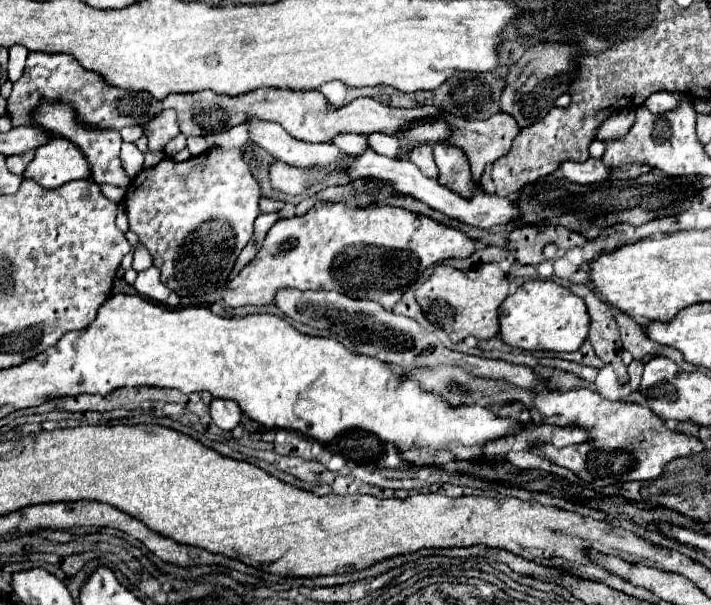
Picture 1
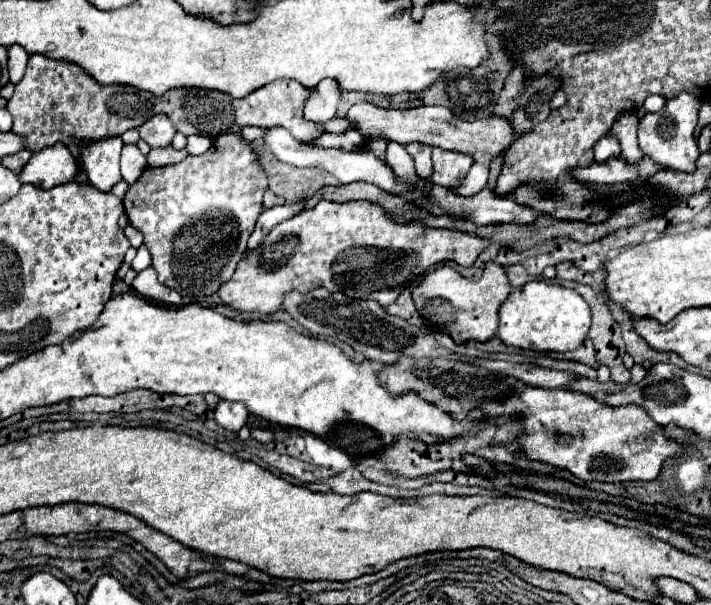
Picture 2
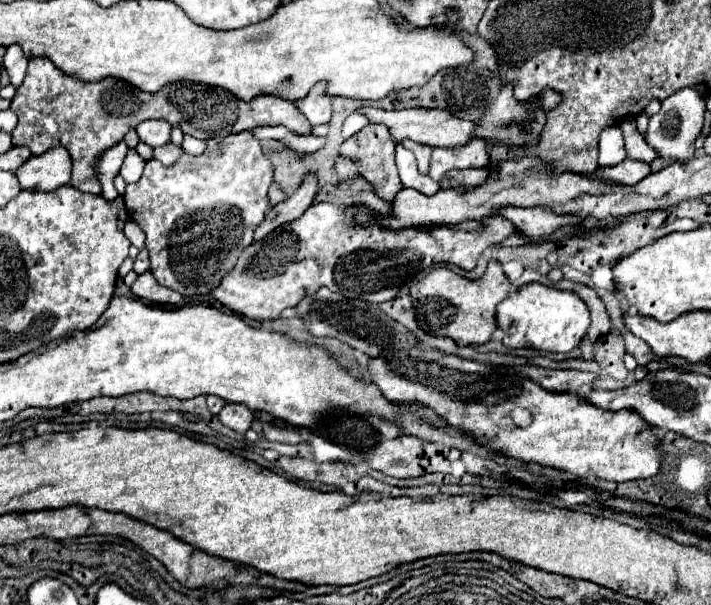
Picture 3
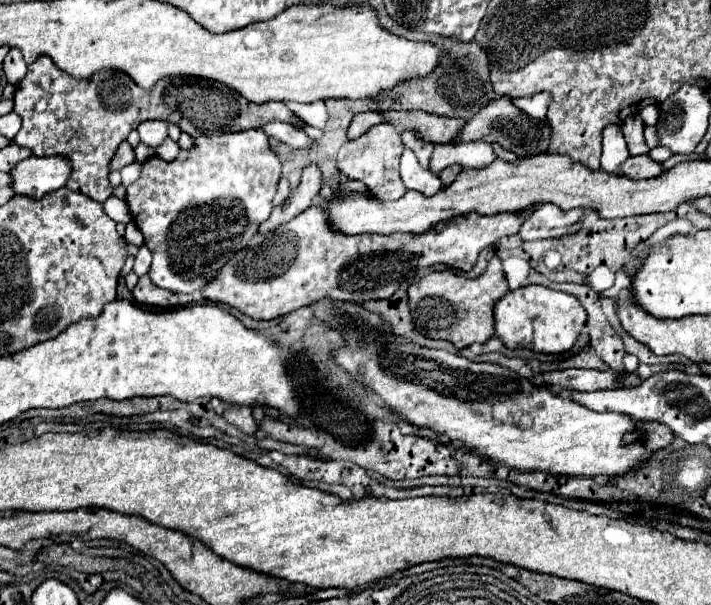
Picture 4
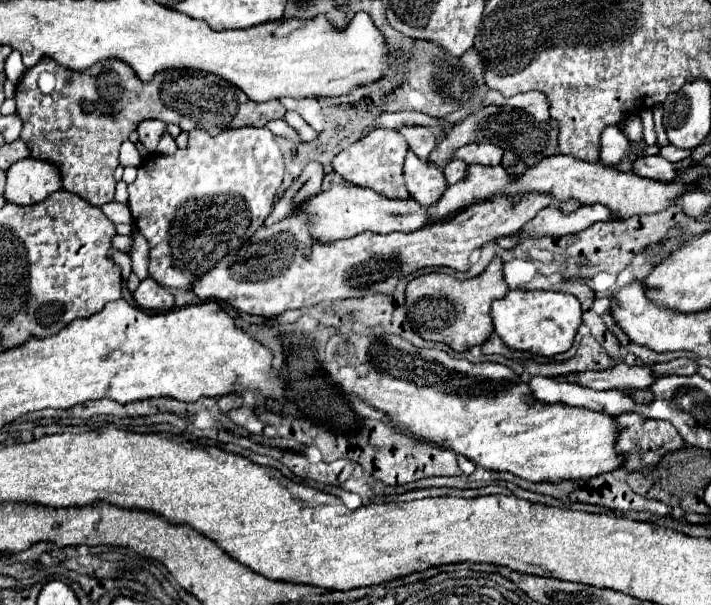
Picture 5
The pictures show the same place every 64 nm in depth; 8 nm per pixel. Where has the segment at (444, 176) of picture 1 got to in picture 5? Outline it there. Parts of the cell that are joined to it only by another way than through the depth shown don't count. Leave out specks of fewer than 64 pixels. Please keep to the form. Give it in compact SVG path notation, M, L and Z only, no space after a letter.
M468 144L456 150L454 158L460 158L468 164L480 164L480 166L496 166L502 162L504 150L496 144Z

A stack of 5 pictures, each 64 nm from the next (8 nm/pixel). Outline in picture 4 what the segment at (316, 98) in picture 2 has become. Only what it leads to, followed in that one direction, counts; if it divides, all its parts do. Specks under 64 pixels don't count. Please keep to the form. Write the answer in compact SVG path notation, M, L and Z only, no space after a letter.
M290 102L288 108L292 108L292 112L296 116L300 116L308 126L314 126L314 128L324 128L326 126L328 112L326 112L326 104L324 102L310 102L310 104Z

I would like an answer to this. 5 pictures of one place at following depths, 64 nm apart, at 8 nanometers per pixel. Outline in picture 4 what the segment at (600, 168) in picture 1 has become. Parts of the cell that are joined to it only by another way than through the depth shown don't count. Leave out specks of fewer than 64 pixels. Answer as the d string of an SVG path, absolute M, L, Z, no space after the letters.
M630 156L624 164L622 164L622 170L620 174L628 174L630 178L654 178L654 176L660 176L664 172L662 164L654 162L650 156Z

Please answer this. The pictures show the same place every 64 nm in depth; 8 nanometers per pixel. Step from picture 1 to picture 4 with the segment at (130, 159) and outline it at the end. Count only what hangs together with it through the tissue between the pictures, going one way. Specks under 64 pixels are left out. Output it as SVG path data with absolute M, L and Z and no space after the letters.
M134 162L134 164L124 166L124 168L120 170L120 172L122 172L122 184L124 184L124 186L130 186L130 184L140 176L140 168L142 168L140 162Z

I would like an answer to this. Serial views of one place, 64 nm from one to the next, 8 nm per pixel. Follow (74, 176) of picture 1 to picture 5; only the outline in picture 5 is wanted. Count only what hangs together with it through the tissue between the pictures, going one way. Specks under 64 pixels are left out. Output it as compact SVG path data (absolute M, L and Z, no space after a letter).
M24 158L8 168L4 198L10 204L38 204L56 190L60 190L60 174L56 168L48 168L48 164L38 164L38 160Z

